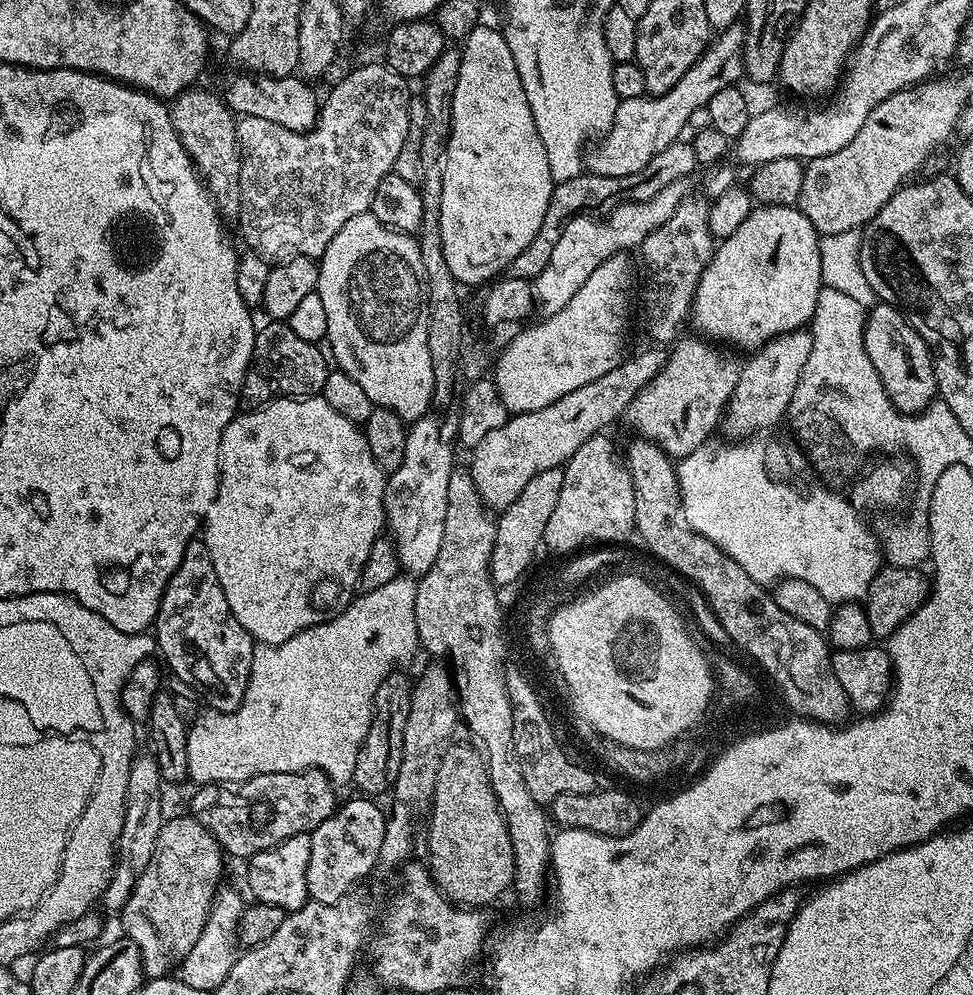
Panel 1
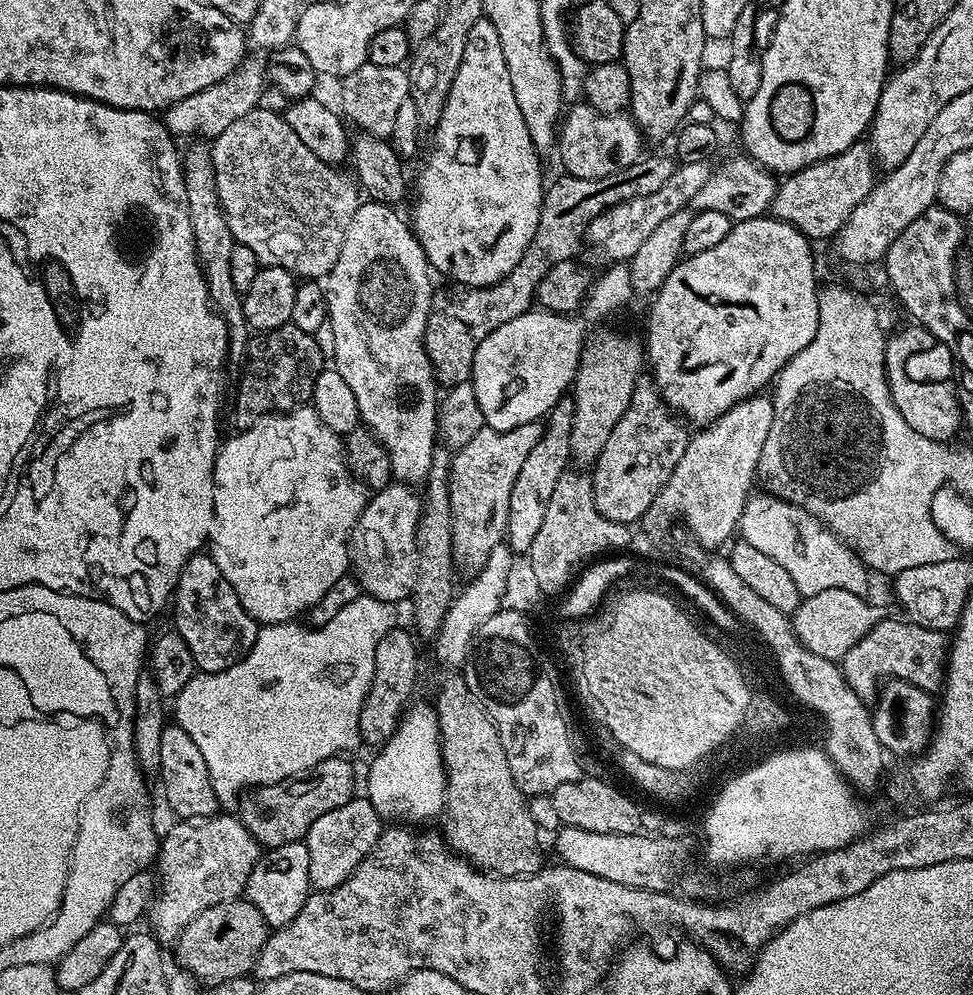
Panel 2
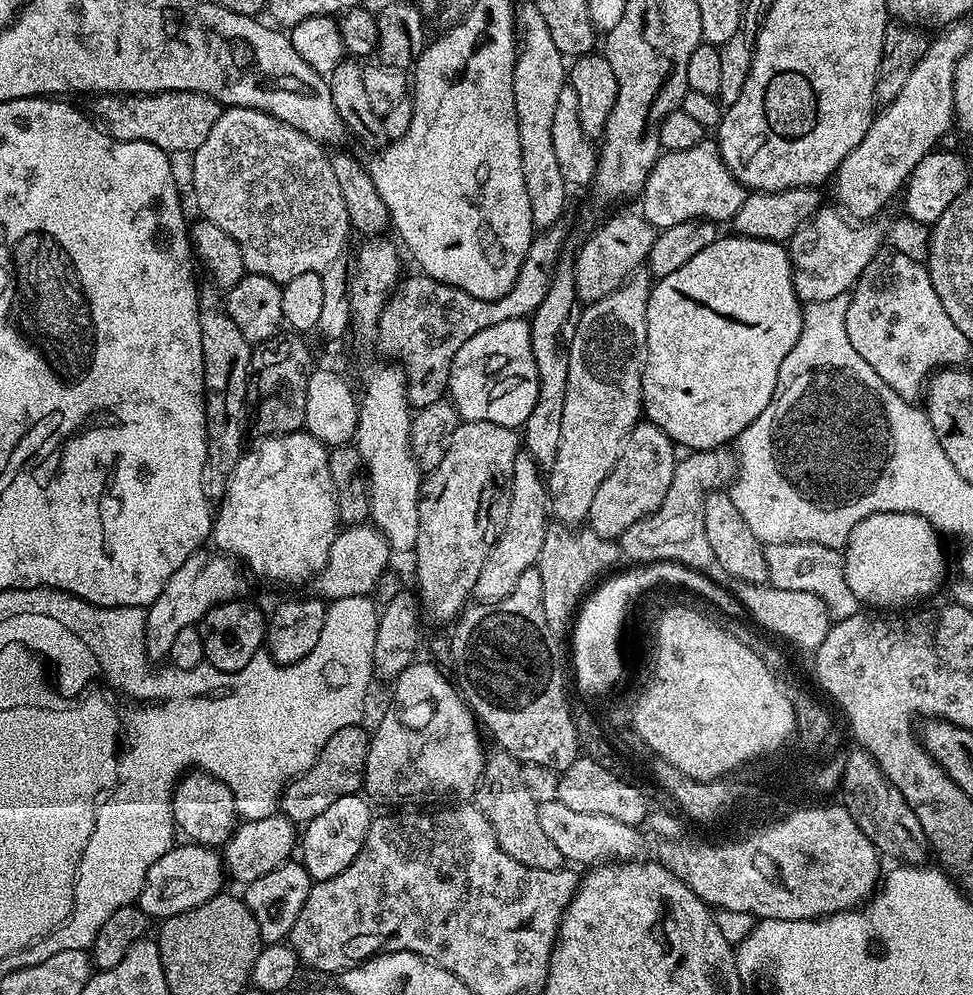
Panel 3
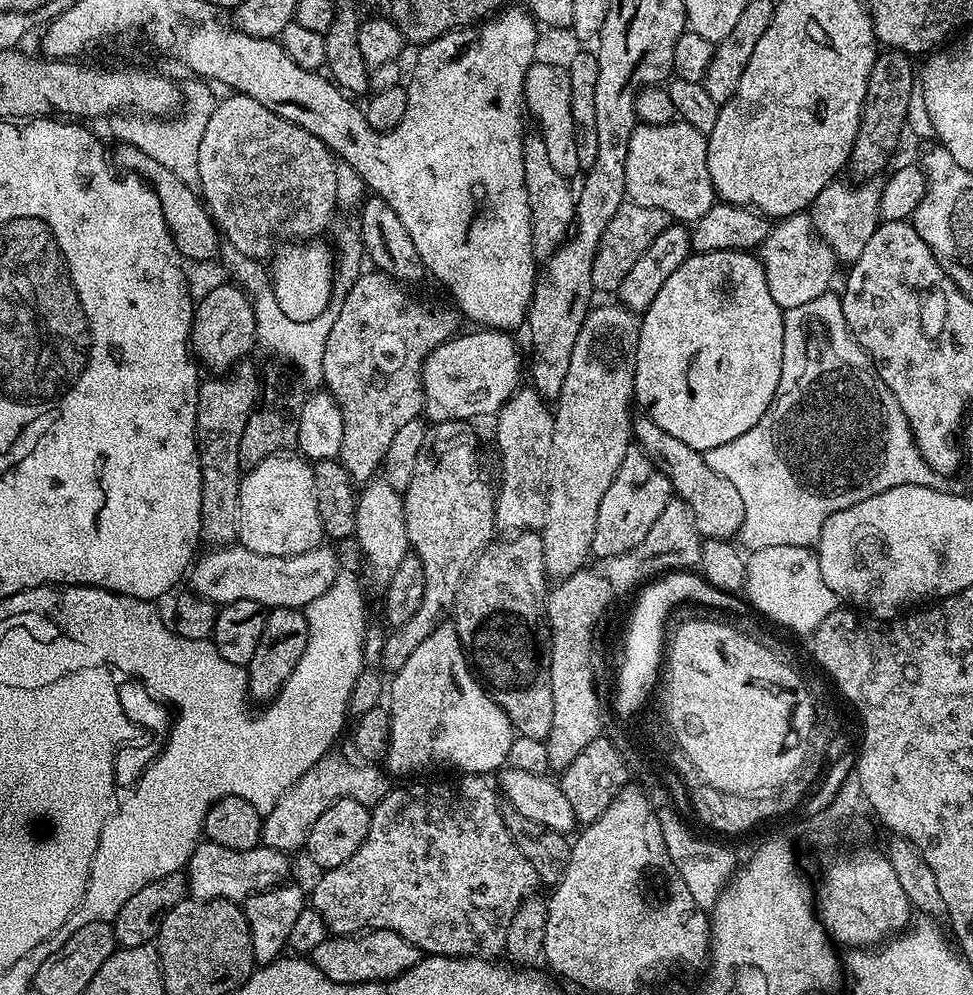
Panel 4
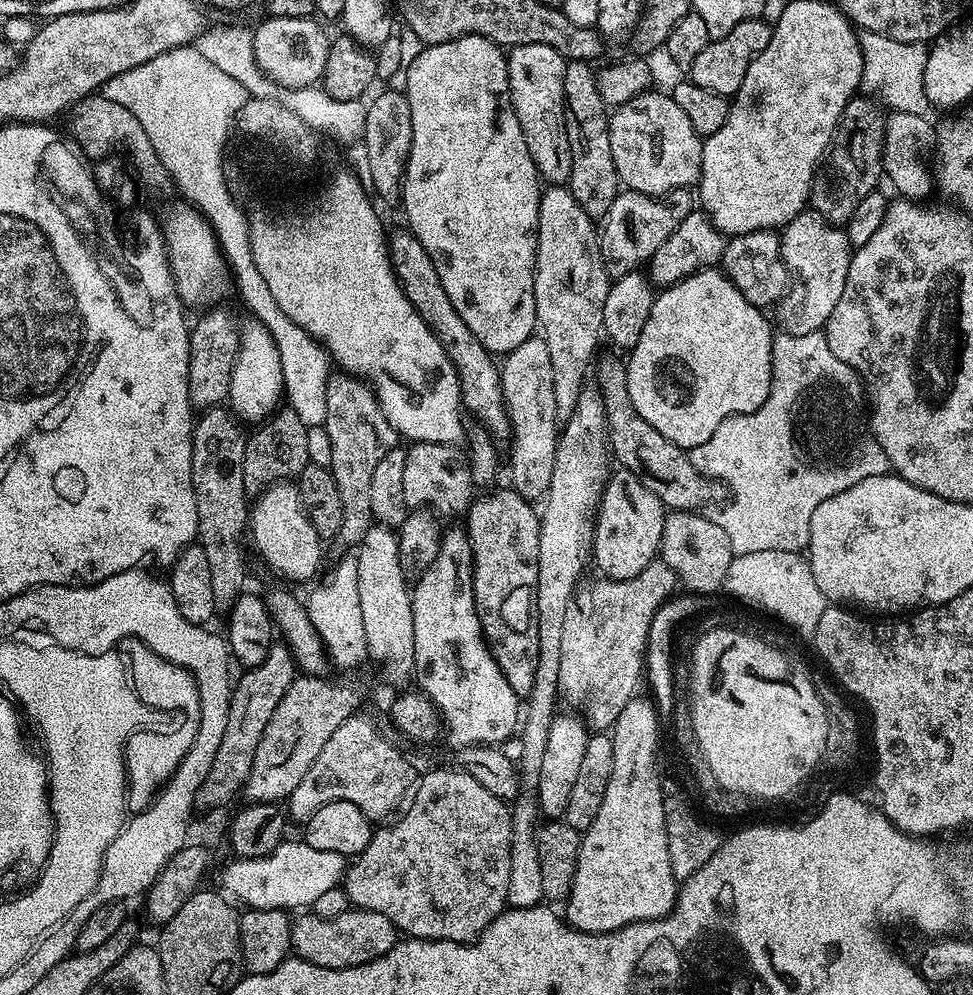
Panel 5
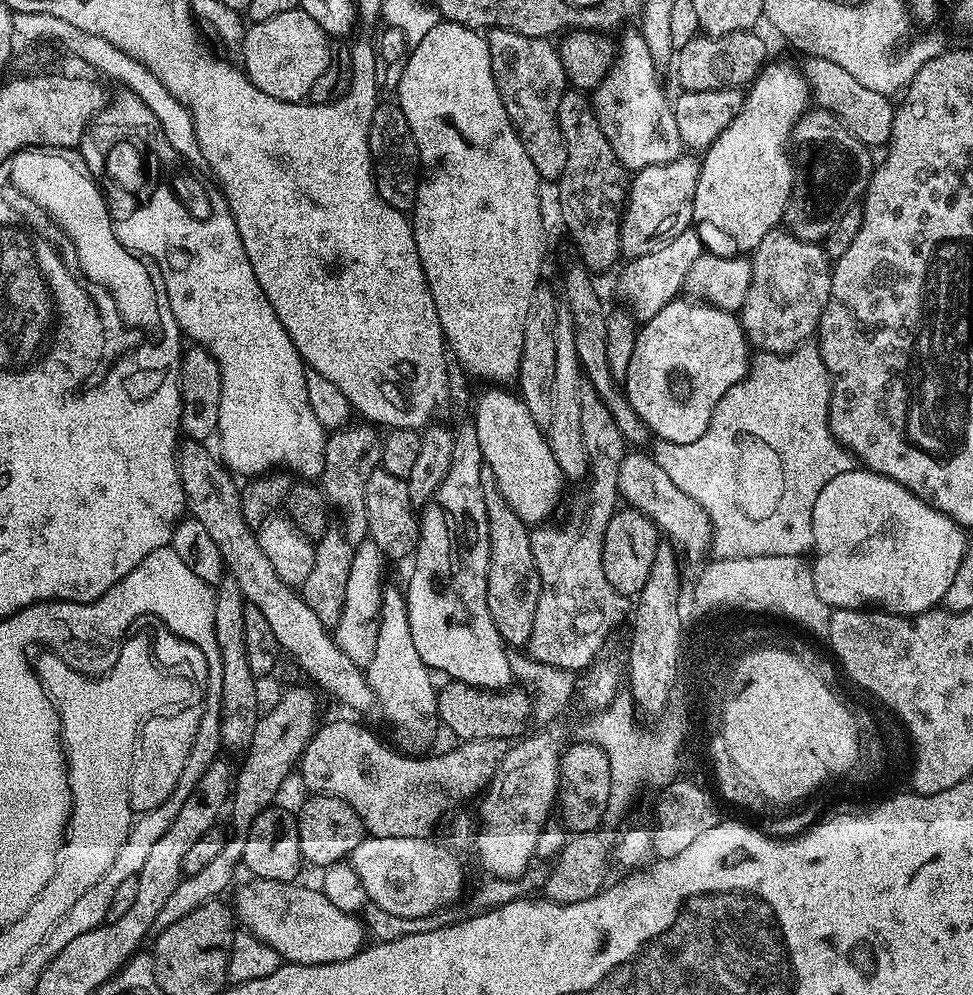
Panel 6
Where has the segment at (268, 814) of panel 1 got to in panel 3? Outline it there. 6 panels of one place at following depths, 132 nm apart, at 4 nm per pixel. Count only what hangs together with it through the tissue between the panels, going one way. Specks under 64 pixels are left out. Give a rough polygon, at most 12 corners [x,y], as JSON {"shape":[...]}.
{"shape":[[360,724],[330,734],[278,808],[303,826],[361,791],[370,741]]}

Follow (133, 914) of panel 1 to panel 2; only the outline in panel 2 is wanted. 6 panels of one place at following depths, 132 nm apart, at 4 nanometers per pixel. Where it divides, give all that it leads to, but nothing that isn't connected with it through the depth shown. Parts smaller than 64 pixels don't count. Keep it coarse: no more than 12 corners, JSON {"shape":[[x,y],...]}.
{"shape":[[235,815],[159,841],[150,928],[175,945],[202,910],[241,899],[262,845]]}

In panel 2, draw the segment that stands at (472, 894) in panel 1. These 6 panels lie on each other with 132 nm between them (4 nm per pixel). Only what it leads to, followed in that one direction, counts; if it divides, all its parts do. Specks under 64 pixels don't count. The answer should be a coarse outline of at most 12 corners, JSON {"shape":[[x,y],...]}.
{"shape":[[463,675],[434,707],[442,835],[476,868],[540,871],[529,797]]}

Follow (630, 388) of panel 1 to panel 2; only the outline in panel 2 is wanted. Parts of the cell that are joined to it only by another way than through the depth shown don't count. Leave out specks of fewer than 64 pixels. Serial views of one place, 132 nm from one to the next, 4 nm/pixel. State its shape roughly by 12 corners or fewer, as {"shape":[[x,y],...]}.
{"shape":[[539,423],[484,427],[448,469],[452,554],[478,570],[505,539]]}

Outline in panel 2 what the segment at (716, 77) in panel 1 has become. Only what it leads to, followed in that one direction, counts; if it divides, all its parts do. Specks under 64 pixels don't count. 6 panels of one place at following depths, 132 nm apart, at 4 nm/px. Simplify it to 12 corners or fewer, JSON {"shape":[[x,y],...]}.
{"shape":[[576,102],[558,153],[567,175],[606,178],[641,159],[631,115]]}

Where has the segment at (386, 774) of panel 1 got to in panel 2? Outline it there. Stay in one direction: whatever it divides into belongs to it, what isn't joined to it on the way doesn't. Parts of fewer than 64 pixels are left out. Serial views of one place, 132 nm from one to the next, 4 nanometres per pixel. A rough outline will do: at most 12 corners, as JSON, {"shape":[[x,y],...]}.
{"shape":[[393,626],[374,650],[358,718],[365,745],[385,744],[413,699],[420,656]]}

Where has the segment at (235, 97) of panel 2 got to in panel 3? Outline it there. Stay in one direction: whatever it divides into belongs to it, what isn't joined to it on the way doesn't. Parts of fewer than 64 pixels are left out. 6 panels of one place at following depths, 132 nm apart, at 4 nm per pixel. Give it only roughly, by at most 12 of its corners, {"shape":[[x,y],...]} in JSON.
{"shape":[[200,92],[100,94],[116,140],[196,152],[222,111]]}

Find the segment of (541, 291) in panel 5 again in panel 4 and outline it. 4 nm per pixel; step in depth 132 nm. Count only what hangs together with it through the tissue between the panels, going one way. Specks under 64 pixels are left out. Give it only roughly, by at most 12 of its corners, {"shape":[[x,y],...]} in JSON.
{"shape":[[525,135],[522,170],[532,211],[532,254],[548,257],[576,222],[576,192]]}

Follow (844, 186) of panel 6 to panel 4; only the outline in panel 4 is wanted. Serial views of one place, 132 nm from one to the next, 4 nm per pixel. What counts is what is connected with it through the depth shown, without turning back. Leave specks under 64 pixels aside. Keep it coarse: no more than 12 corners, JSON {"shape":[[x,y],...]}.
{"shape":[[909,53],[870,70],[853,177],[876,178],[905,135],[918,88]]}

